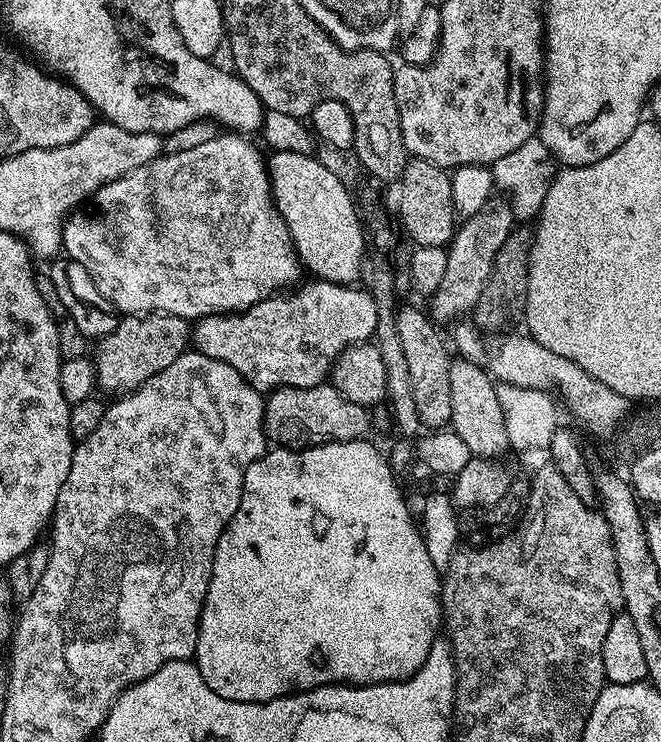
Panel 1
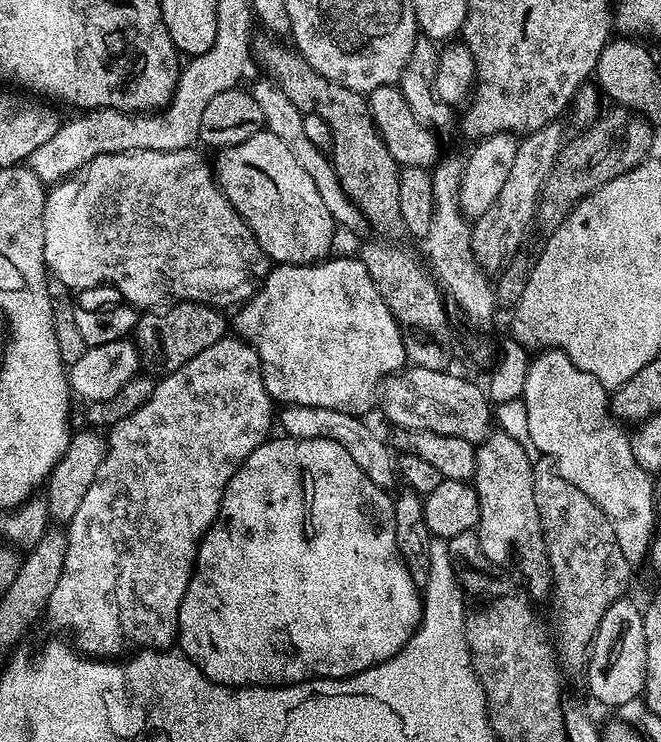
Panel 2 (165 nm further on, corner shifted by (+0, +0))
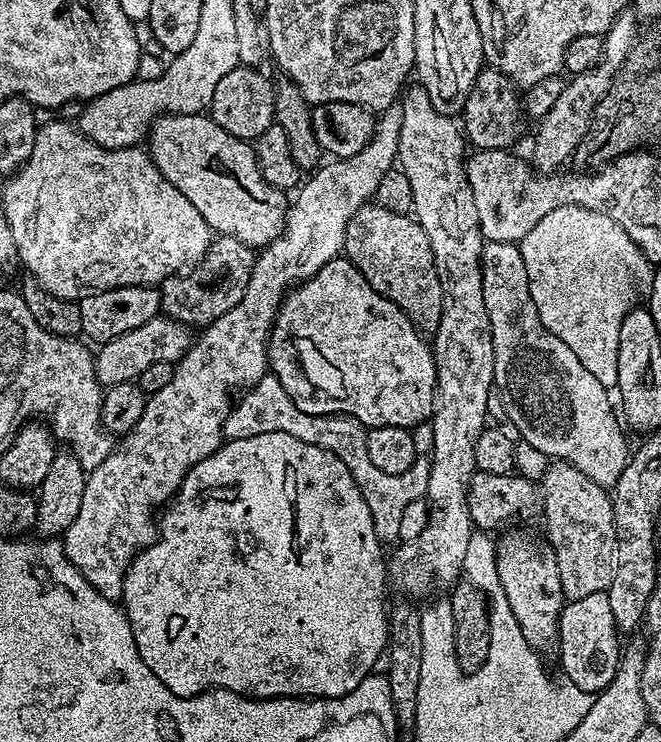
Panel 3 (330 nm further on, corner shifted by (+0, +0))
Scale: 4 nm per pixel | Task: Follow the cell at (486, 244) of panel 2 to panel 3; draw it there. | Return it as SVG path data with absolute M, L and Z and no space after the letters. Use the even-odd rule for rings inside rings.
M634 11L620 12L618 18L614 18L614 26L610 26L610 30L603 35L604 45L597 64L590 70L575 73L571 77L572 81L569 79L565 83L562 94L559 95L554 106L550 107L549 112L538 120L535 125L537 126L536 141L532 144L530 160L539 171L547 174L563 169L567 165L564 163L567 160L569 163L575 157L576 148L590 130L590 122L598 102L606 98L606 90L610 90L610 82L614 74L622 66L622 62L626 62L626 54L630 54L630 50L641 35L642 29L639 26L641 27Z

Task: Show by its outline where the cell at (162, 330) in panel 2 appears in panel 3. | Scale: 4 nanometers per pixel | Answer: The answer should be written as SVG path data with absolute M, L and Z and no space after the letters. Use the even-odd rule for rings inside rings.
M217 235L206 254L198 263L191 265L190 270L168 276L159 285L163 315L196 330L207 328L215 320L222 318L226 310L234 310L234 306L242 302L242 294L246 294L246 282L250 282L256 257L257 253L249 244L238 242L238 238Z

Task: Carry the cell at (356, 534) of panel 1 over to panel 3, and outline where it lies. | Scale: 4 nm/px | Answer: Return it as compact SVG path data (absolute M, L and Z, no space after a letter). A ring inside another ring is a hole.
M275 432L274 434L254 434L254 438L238 438L221 443L220 448L202 462L198 462L188 471L182 486L175 496L168 501L158 520L158 535L156 541L149 548L143 548L137 552L128 566L128 572L124 576L124 590L122 593L122 607L134 634L134 642L138 646L138 654L146 666L156 675L162 683L169 688L175 696L199 696L200 693L213 688L225 688L231 692L237 692L239 696L250 696L253 700L275 700L281 696L294 696L297 698L338 698L350 694L366 677L373 675L376 663L381 663L388 647L389 613L384 606L384 584L386 585L386 552L385 545L378 538L374 518L370 514L370 506L366 506L366 498L362 498L362 490L354 482L350 470L346 470L346 462L338 458L330 450L322 450L322 446L314 446L310 442L302 442L302 438L290 438L290 434Z

